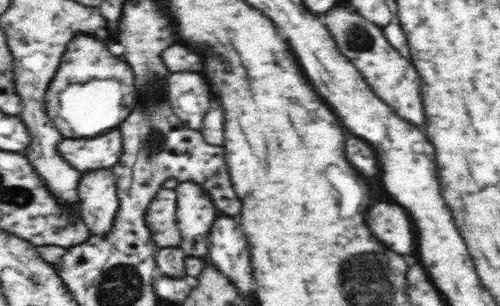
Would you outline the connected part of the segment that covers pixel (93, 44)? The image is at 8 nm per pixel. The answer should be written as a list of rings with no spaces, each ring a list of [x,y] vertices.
[[[85,33],[75,34],[75,39],[69,43],[69,47],[66,47],[67,53],[63,55],[63,61],[57,68],[55,73],[55,81],[51,81],[51,89],[47,91],[47,113],[51,119],[57,119],[59,115],[59,94],[61,89],[69,83],[67,79],[71,79],[71,83],[87,83],[92,79],[117,79],[123,83],[123,87],[129,87],[129,85],[135,86],[135,74],[133,73],[131,66],[123,60],[121,57],[115,56],[109,52],[107,45],[103,41],[99,41],[97,37],[93,35],[85,35]]]

